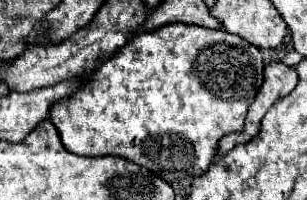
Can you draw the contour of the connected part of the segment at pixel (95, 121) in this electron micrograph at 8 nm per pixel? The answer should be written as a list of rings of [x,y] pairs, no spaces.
[[[170,23],[170,25],[162,25],[162,29],[156,31],[142,31],[138,33],[130,43],[126,43],[114,57],[110,57],[108,61],[104,61],[90,77],[86,77],[86,81],[82,81],[82,85],[76,89],[76,93],[72,93],[72,97],[68,97],[66,101],[54,103],[50,109],[50,121],[54,123],[54,127],[60,133],[62,145],[76,155],[90,155],[90,157],[98,157],[98,155],[118,155],[118,157],[126,157],[132,163],[138,163],[140,167],[146,167],[150,171],[154,171],[156,175],[164,177],[166,181],[174,183],[178,179],[184,177],[196,177],[202,175],[208,165],[212,163],[212,157],[216,155],[216,147],[218,141],[232,133],[232,131],[242,131],[244,127],[244,119],[246,119],[246,111],[248,105],[252,103],[252,99],[256,97],[260,85],[262,85],[262,55],[258,51],[258,47],[248,45],[248,41],[244,41],[238,35],[230,35],[224,29],[214,31],[214,29],[202,29],[196,25],[182,25],[182,23]]]

